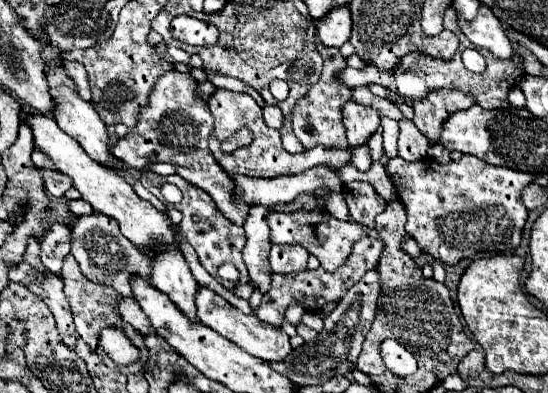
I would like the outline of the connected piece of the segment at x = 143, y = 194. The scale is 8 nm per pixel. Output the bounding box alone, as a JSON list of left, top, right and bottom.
[133,180,165,212]

